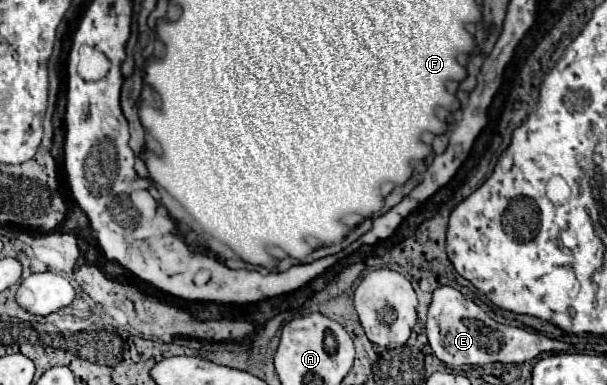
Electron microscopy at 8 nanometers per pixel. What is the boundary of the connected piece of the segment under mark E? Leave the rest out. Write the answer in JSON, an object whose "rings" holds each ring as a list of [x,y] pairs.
{"rings":[[[443,286],[433,292],[433,302],[427,314],[427,338],[431,340],[433,354],[452,369],[462,365],[483,366],[494,362],[519,364],[533,360],[545,352],[558,353],[569,348],[567,343],[534,330],[493,322],[483,312],[483,308],[479,308],[475,302],[471,302],[471,298],[463,296],[451,286]]]}

